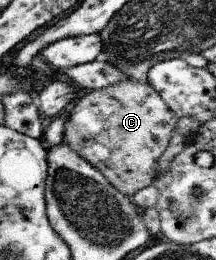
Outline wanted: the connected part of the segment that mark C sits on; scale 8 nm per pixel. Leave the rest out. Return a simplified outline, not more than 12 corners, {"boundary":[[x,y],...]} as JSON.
{"boundary":[[150,84],[80,94],[64,143],[132,197],[179,118]]}

